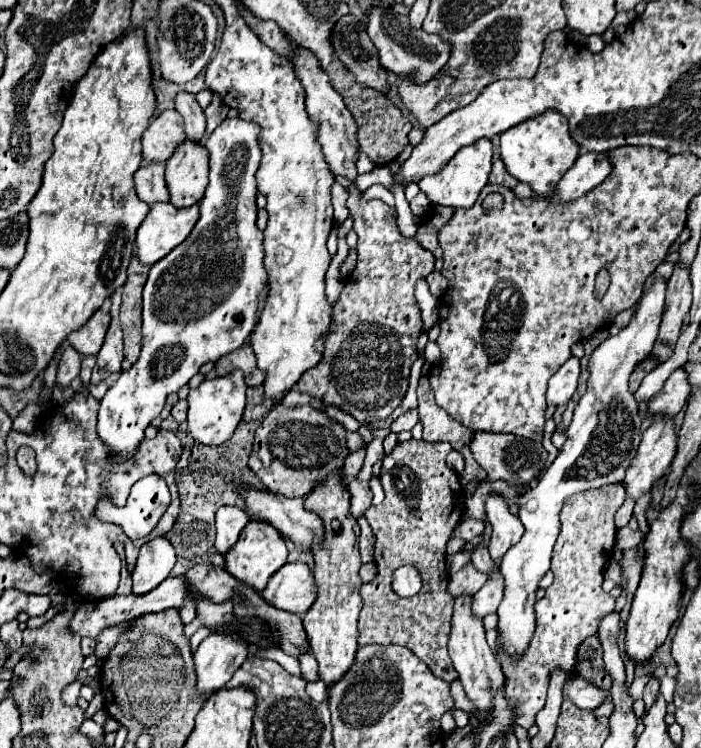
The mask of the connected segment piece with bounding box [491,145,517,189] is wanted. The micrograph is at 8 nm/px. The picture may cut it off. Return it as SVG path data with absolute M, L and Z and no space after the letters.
M495 145L495 153L493 153L493 173L491 173L491 183L497 183L497 185L505 185L507 189L513 189L517 185L517 179L511 177L503 165L503 161L499 159L499 151L497 151L497 145Z

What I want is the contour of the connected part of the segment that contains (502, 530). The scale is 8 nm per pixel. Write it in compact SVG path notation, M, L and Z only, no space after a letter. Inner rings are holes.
M497 491L489 493L489 497L485 501L485 513L487 513L487 521L493 527L489 553L499 563L499 559L505 555L505 551L521 539L523 525L521 525L519 517L509 511L507 499Z

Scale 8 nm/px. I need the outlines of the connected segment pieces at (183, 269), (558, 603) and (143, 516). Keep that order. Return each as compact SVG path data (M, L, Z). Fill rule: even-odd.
M239 117L225 119L207 139L209 149L209 185L201 201L201 217L191 235L155 263L149 271L143 289L143 341L139 359L125 371L119 381L105 393L99 407L97 435L109 447L109 455L115 463L123 463L135 457L139 445L145 439L145 429L159 417L169 393L179 391L199 371L203 363L215 361L243 345L257 325L257 295L267 285L267 273L263 267L263 235L257 229L257 183L255 173L261 161L259 147L261 127Z
M609 483L599 489L585 491L583 495L573 495L571 499L565 499L563 509L561 509L561 533L557 537L557 543L553 547L553 559L551 559L551 571L555 575L551 587L547 587L547 595L535 603L535 633L529 641L529 647L521 655L503 655L499 653L499 661L503 663L503 673L507 677L507 699L515 703L517 711L517 725L529 729L535 723L535 715L543 709L545 705L545 695L547 695L547 685L549 685L549 675L555 667L565 669L567 673L573 673L575 667L575 647L579 643L597 633L597 623L599 617L605 613L611 613L615 609L615 599L603 591L603 569L607 561L613 555L615 547L615 513L625 501L625 491L621 483Z
M151 473L143 479L139 479L133 487L131 487L131 493L129 493L129 499L127 499L127 505L125 507L116 507L111 501L109 495L103 495L99 497L97 501L97 507L95 507L95 515L105 521L105 523L114 523L121 525L123 531L131 537L131 539L141 539L145 535L151 533L151 529L157 525L159 517L165 513L167 505L169 505L171 497L169 497L169 489L167 489L167 483L163 477ZM109 511L109 513L107 513Z

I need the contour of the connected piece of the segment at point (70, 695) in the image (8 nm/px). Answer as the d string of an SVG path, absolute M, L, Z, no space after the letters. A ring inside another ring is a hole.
M75 681L65 687L65 689L62 692L62 698L67 705L77 705L81 686L82 683L80 681Z

